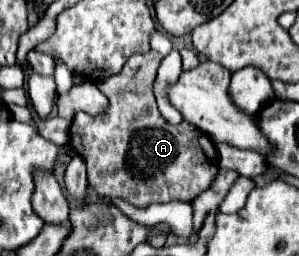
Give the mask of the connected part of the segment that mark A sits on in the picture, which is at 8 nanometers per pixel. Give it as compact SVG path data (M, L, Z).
M154 50L145 54L133 54L119 74L109 76L101 82L101 92L109 98L107 110L97 116L77 112L69 130L71 146L87 164L89 188L95 190L99 196L121 198L137 208L145 208L153 202L193 200L205 188L209 188L211 180L217 174L217 152L211 138L203 130L189 126L187 122L181 122L177 126L167 124L157 110L153 83L162 59L163 56Z

